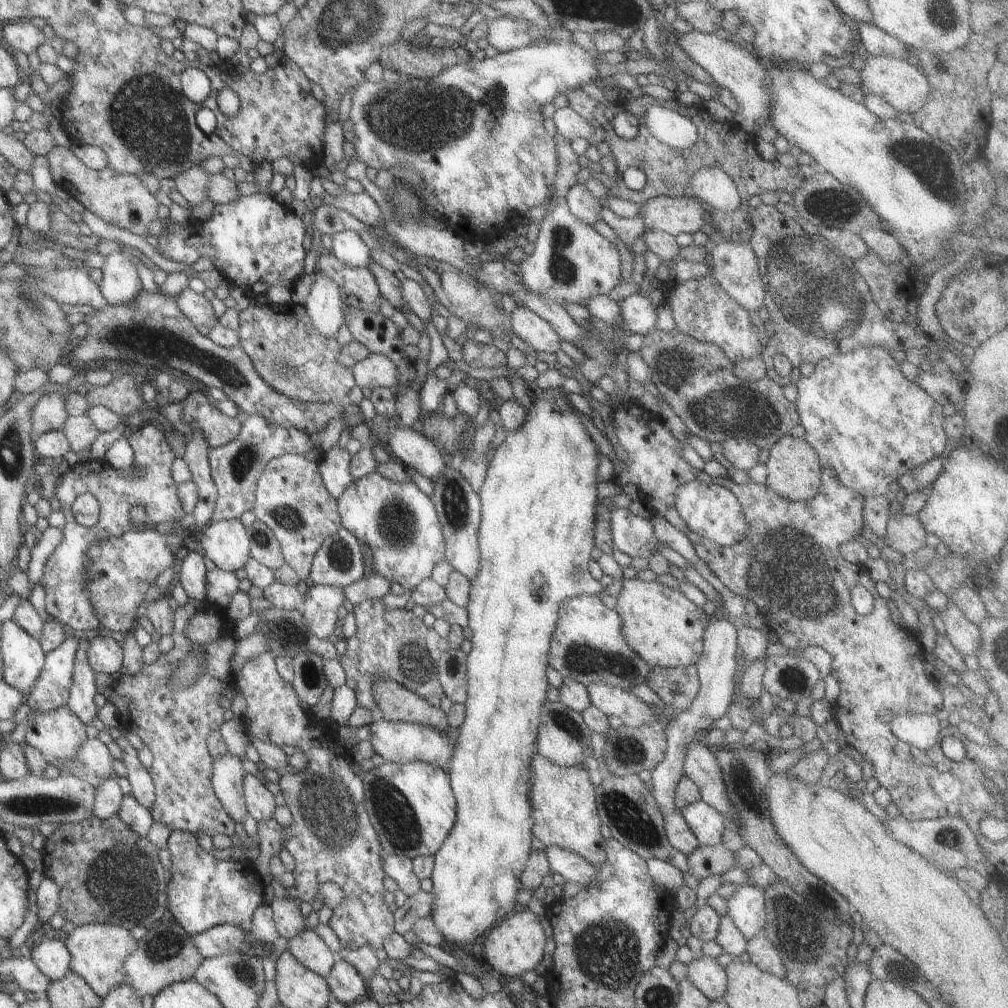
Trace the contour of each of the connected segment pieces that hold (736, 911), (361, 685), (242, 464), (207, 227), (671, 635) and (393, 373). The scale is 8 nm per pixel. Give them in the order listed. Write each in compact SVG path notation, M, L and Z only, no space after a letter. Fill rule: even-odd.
M735 884L735 892L725 898L724 915L735 924L735 928L747 939L763 931L765 926L764 898L759 887Z
M381 598L364 599L353 604L351 613L355 618L355 634L346 640L345 654L341 656L341 669L344 685L355 692L356 706L375 711L373 687L375 680L393 680L415 695L444 698L439 686L433 662L441 652L458 649L463 642L463 630L450 625L447 636L438 636L432 628L427 628L421 619L413 616L410 610L387 608Z
M247 414L239 422L239 432L233 440L207 452L210 478L215 484L217 492L209 522L238 519L243 512L252 509L253 492L257 480L269 460L285 454L302 455L314 448L313 442L305 433L295 428L283 428L283 426L269 424L267 418L263 418L259 414Z
M254 193L247 196L239 195L227 204L213 203L211 217L205 222L191 219L187 224L176 224L169 217L164 220L163 230L156 238L156 252L159 256L181 262L185 266L192 265L198 258L208 258L229 286L240 288L246 292L247 296L265 294L273 284L283 284L290 289L303 273L304 245L306 243L303 240L303 236L305 236L304 219L295 216L285 206L274 202L272 197L267 198L263 194Z
M637 577L623 578L621 588L617 594L615 610L621 628L623 628L623 640L627 640L627 646L639 654L641 660L645 660L651 667L675 667L694 666L702 652L702 635L707 625L708 617L701 607L695 606L683 596L679 590L658 584L657 581L645 582Z
M369 354L351 366L354 385L365 392L375 387L392 389L397 384L397 368L383 354Z

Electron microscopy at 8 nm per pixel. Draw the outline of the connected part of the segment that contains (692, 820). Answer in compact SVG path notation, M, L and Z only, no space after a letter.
M700 800L678 810L698 845L715 846L721 842L724 820L717 810L713 810Z

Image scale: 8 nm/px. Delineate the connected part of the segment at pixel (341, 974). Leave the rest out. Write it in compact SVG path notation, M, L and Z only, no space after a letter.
M342 959L331 966L324 980L330 1000L346 1007L351 1006L359 996L367 992L366 982L363 982L351 964Z

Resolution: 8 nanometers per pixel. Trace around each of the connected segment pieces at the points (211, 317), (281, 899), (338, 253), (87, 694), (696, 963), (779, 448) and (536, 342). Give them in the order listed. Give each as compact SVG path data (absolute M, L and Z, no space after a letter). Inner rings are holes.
M188 287L179 290L179 293L175 295L175 302L177 302L179 312L202 330L205 330L207 326L213 326L218 323L210 302L202 294L196 294Z
M272 878L271 887L273 888L274 898L270 902L272 911L272 920L278 937L285 938L289 941L304 930L303 916L299 907L292 898L287 898L285 891L288 888L283 887L278 878Z
M358 229L354 231L339 230L329 236L331 236L331 246L327 252L331 256L335 256L335 260L351 267L363 267L372 262L369 248L361 240Z
M81 639L77 644L75 662L71 672L71 685L67 690L67 710L73 712L83 725L87 725L97 714L98 708L93 703L96 694L93 672L87 665L87 648L91 640Z
M694 957L687 964L687 980L709 1001L719 1001L726 988L724 968L713 958Z
M790 434L783 436L770 450L763 464L765 468L765 483L777 496L789 501L811 499L818 492L821 466L815 456L815 450L802 440Z
M522 305L509 313L512 334L528 345L532 352L556 354L565 348L553 328L543 319Z

